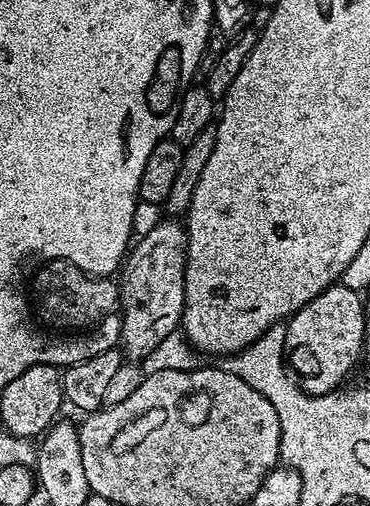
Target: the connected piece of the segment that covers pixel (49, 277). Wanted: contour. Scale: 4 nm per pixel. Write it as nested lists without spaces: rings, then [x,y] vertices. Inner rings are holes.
[[[56,259],[56,260],[50,260],[47,261],[42,267],[44,267],[42,270],[38,271],[35,278],[34,282],[32,284],[32,302],[34,306],[32,305],[32,310],[33,313],[36,314],[37,316],[48,326],[54,326],[56,330],[68,330],[64,328],[80,328],[76,330],[84,330],[87,328],[84,328],[86,326],[93,327],[94,325],[97,325],[98,323],[101,323],[102,321],[105,321],[109,316],[107,316],[112,310],[116,310],[117,306],[119,305],[119,285],[113,280],[110,279],[109,277],[95,277],[89,275],[87,272],[84,272],[81,270],[80,267],[74,266],[73,263],[70,263],[69,260],[64,260],[64,259]]]

